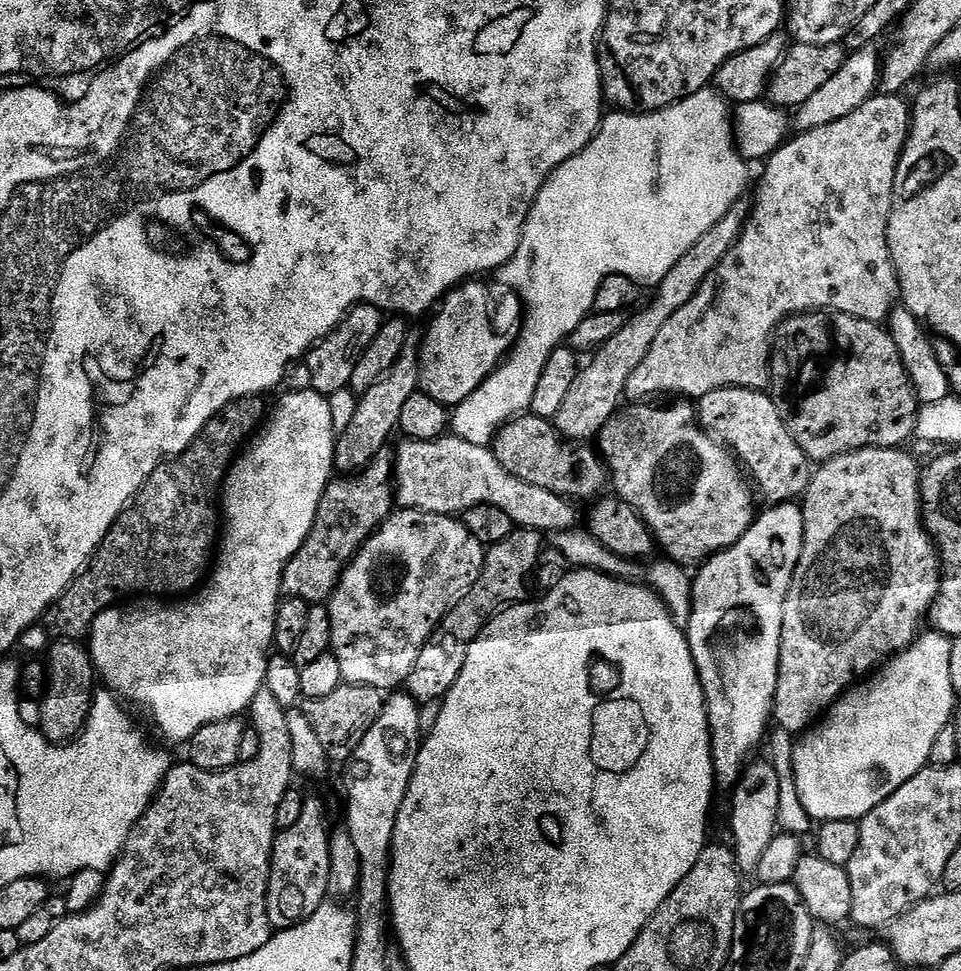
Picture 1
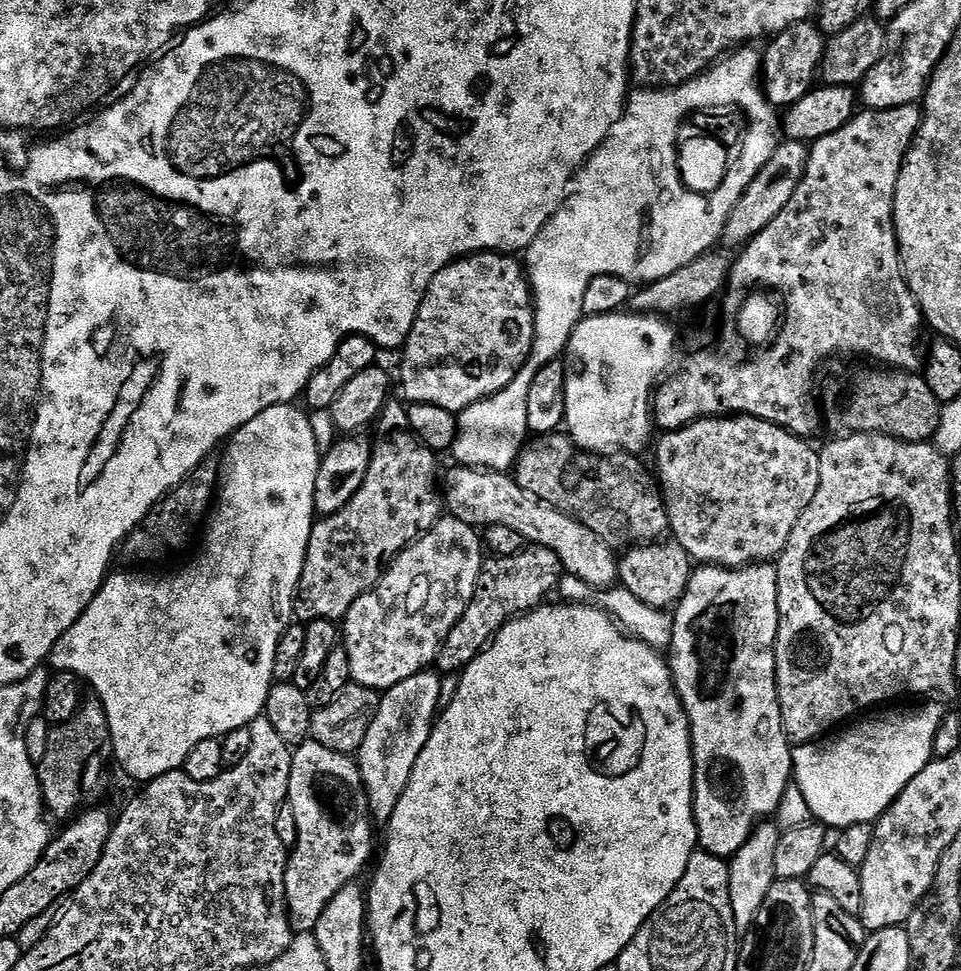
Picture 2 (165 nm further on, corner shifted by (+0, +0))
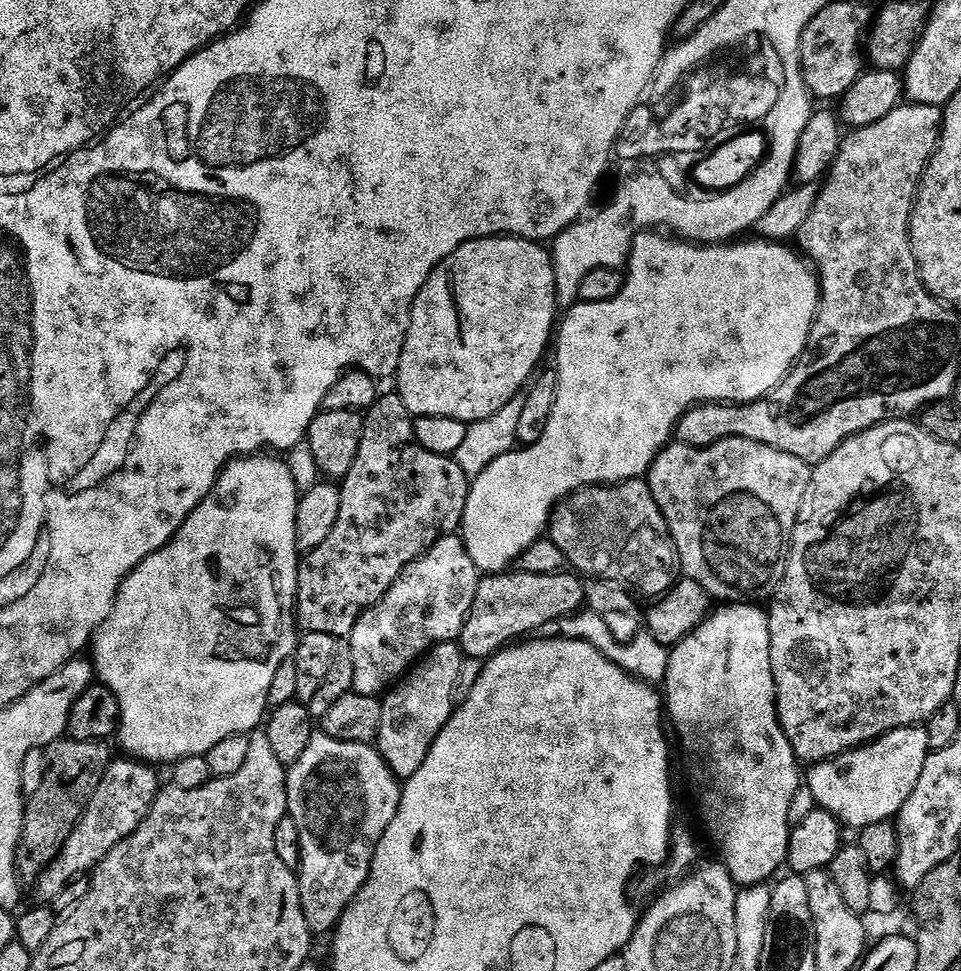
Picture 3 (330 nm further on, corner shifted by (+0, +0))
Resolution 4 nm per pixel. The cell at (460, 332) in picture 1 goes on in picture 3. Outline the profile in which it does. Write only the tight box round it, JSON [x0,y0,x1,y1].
[394,236,558,424]

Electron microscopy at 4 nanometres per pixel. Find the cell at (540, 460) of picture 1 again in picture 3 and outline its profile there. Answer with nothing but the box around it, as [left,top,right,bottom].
[546,478,681,598]

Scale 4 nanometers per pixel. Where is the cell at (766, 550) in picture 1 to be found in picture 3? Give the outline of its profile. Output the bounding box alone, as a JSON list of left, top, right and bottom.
[662,603,802,886]

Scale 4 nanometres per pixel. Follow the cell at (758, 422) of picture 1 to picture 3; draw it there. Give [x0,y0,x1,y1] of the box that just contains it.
[646,438,812,604]

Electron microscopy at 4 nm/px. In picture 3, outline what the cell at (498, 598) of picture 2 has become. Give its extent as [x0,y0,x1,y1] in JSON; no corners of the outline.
[458,570,585,661]

